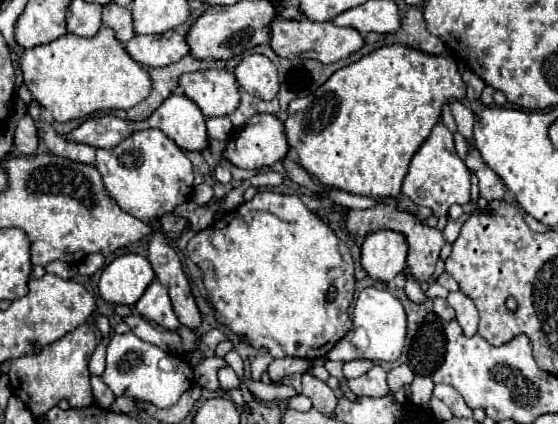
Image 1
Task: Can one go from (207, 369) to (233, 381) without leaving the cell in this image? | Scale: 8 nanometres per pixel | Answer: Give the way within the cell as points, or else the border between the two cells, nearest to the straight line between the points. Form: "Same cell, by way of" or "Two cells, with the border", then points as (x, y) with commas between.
Two cells, with the border (219, 393), (218, 372), (219, 369), (222, 369), (223, 367), (226, 367), (228, 365)

